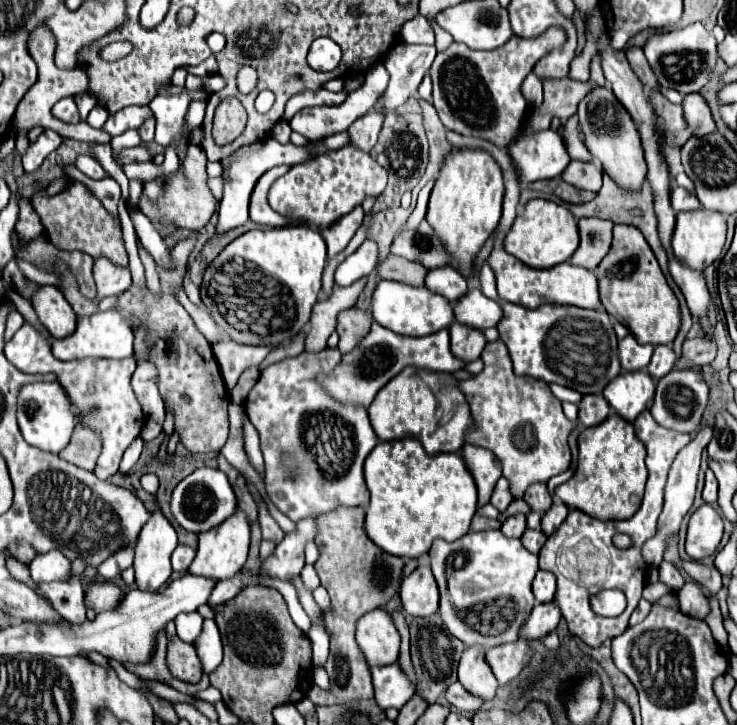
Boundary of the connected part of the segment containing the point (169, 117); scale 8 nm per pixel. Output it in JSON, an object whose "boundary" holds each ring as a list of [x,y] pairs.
{"boundary":[[[174,95],[174,97],[154,97],[150,101],[150,109],[156,117],[156,137],[154,141],[160,147],[168,147],[174,139],[182,135],[182,123],[186,109],[190,105],[188,95]]]}

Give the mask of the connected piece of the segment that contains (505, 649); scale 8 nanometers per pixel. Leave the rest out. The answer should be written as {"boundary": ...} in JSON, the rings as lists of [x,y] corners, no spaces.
{"boundary":[[[524,639],[484,651],[486,663],[490,665],[500,685],[506,685],[514,677],[518,677],[520,671],[528,665],[530,655],[532,655],[532,649],[526,645]]]}

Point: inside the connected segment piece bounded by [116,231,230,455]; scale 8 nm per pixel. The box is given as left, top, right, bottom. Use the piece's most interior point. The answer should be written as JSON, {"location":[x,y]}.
{"location":[188,376]}

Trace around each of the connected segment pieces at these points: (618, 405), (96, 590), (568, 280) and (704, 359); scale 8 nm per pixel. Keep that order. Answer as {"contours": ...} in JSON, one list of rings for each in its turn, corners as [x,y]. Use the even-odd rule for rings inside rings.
{"contours":[[[[642,369],[632,373],[620,373],[608,387],[604,389],[604,397],[612,405],[612,409],[624,417],[626,421],[634,421],[642,411],[652,407],[656,383]]],[[[92,583],[86,591],[86,607],[94,609],[96,613],[116,607],[116,603],[122,599],[124,591],[118,583]]],[[[478,139],[478,143],[480,143],[482,149],[490,151],[496,157],[496,161],[502,165],[502,169],[504,169],[504,213],[502,213],[502,219],[500,219],[500,227],[496,229],[496,235],[494,235],[492,253],[488,257],[488,263],[494,269],[494,275],[496,275],[500,299],[516,303],[516,305],[522,305],[522,307],[530,307],[530,309],[534,309],[538,305],[544,305],[544,303],[562,303],[562,305],[576,305],[576,307],[584,307],[584,309],[598,309],[600,307],[598,279],[596,279],[596,275],[592,271],[588,271],[584,267],[576,267],[572,263],[562,263],[562,265],[550,267],[546,271],[544,269],[530,269],[528,265],[520,263],[516,257],[512,257],[512,255],[508,255],[504,251],[502,241],[504,241],[508,229],[512,227],[519,203],[520,183],[518,174],[514,165],[510,165],[510,159],[508,159],[504,149],[498,149],[496,145],[492,145],[488,141],[482,141],[482,139]]],[[[706,337],[700,339],[686,339],[682,347],[682,357],[676,363],[676,369],[686,371],[692,367],[702,367],[712,363],[716,357],[716,343],[708,341]]]]}

